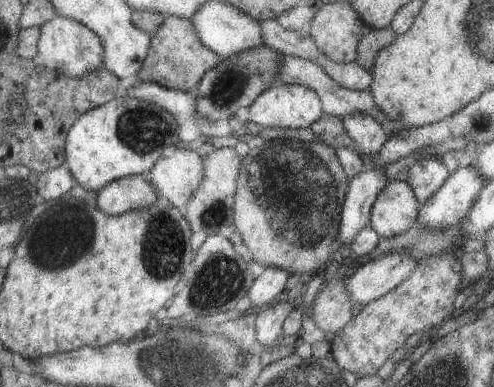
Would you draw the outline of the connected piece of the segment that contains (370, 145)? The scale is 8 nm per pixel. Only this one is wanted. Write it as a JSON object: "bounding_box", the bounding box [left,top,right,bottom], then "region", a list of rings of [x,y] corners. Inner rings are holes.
{"bounding_box":[342,113,388,158],"region":[[[368,113],[348,115],[342,118],[342,120],[348,136],[354,141],[354,151],[364,158],[368,154],[377,153],[387,141],[388,134],[385,128],[378,121],[375,121],[375,118]]]}

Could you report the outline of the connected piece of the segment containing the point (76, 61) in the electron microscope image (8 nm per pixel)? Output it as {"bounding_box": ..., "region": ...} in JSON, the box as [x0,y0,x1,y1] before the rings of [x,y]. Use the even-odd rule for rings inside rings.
{"bounding_box":[37,13,103,78],"region":[[[55,13],[55,17],[41,27],[41,35],[37,42],[37,60],[39,65],[65,74],[72,78],[80,78],[92,71],[103,68],[103,42],[80,21],[69,19]]]}

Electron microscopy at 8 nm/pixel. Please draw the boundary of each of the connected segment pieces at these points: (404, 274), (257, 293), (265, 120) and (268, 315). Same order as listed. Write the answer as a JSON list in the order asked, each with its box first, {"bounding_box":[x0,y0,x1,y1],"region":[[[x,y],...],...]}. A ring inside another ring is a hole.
[{"bounding_box":[346,252,417,306],"region":[[[393,252],[358,264],[356,269],[349,271],[346,285],[353,303],[358,302],[364,306],[397,287],[414,272],[417,262],[406,253]]]},{"bounding_box":[246,268,289,308],"region":[[[262,268],[246,294],[250,298],[253,308],[261,306],[264,308],[268,302],[274,300],[286,288],[289,276],[289,272],[282,268]]]},{"bounding_box":[249,82,323,129],"region":[[[278,82],[262,92],[249,106],[249,120],[264,127],[284,129],[308,129],[322,116],[322,113],[323,108],[317,92],[304,85],[287,85]]]},{"bounding_box":[255,299,296,347],"region":[[[293,299],[281,301],[269,306],[256,314],[255,335],[257,341],[265,347],[272,346],[276,341],[283,340],[283,324],[286,317],[296,308]]]}]

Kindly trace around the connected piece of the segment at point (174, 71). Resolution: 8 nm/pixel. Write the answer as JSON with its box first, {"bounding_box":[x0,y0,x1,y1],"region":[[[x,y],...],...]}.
{"bounding_box":[133,11,221,92],"region":[[[133,11],[134,26],[151,36],[151,43],[140,70],[140,81],[157,83],[167,89],[190,92],[197,88],[202,76],[221,63],[221,56],[210,50],[199,38],[190,19],[165,17],[152,11]]]}

